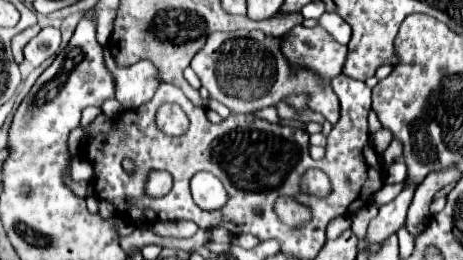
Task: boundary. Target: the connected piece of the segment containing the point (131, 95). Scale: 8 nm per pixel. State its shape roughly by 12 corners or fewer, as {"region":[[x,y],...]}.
{"region":[[105,47],[105,63],[117,83],[117,101],[135,109],[151,99],[159,79],[147,61],[117,67]]}

